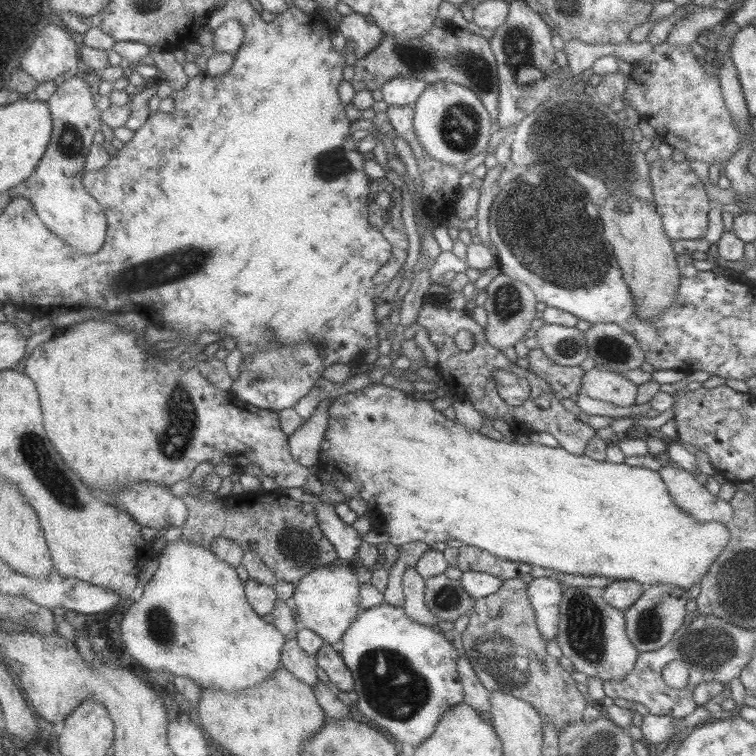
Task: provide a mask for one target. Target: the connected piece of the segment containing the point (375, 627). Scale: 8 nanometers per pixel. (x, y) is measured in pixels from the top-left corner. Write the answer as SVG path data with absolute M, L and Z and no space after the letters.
M383 602L368 610L361 610L344 632L339 653L354 677L353 690L358 694L358 712L397 745L407 742L410 748L426 741L434 732L442 713L464 700L462 683L456 671L459 652L446 640L443 632L410 620L403 608Z

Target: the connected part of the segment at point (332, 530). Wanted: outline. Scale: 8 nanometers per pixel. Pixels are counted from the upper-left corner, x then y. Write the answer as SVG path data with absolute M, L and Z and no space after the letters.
M316 505L315 510L322 534L332 543L340 562L349 563L356 556L357 548L363 542L361 536L352 525L338 518L334 505Z

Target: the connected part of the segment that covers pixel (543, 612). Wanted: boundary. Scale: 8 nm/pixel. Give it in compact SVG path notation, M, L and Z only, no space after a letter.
M554 577L534 578L527 584L527 593L535 612L537 629L544 640L558 638L559 604L564 587Z

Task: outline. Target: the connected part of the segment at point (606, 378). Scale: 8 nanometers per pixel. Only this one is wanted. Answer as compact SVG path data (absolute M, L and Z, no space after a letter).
M594 368L581 380L581 391L594 400L614 404L616 407L636 405L637 385L612 370Z

